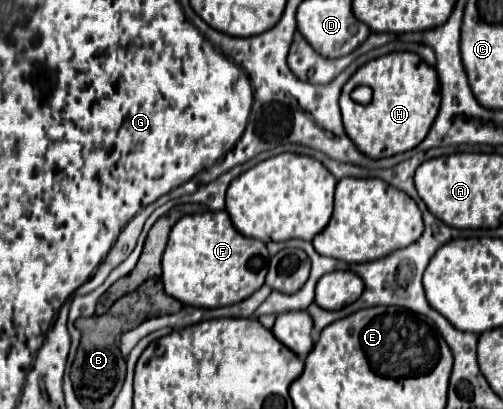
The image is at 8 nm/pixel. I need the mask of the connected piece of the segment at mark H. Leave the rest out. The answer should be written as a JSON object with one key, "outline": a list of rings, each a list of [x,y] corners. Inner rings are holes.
{"outline":[[[390,52],[386,56],[366,62],[344,84],[340,96],[344,128],[358,146],[358,150],[368,158],[386,158],[416,148],[426,138],[438,114],[438,108],[440,108],[438,74],[414,52]],[[362,84],[374,90],[374,98],[370,104],[356,104],[350,98],[350,92]]]}

